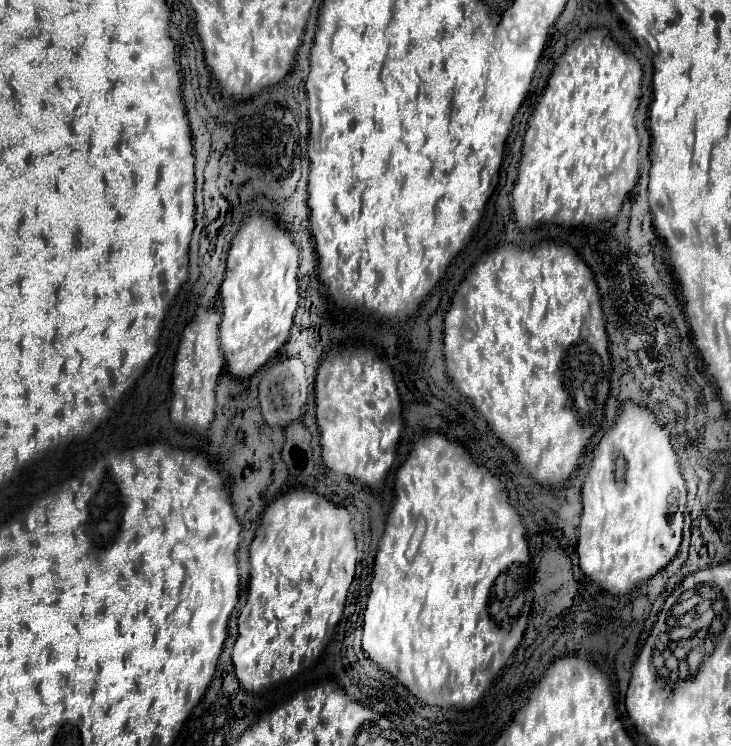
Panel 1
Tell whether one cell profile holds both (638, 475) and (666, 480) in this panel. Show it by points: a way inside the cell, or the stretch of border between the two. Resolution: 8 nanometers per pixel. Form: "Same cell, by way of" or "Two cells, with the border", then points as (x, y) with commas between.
Same cell, by way of (652, 471)

